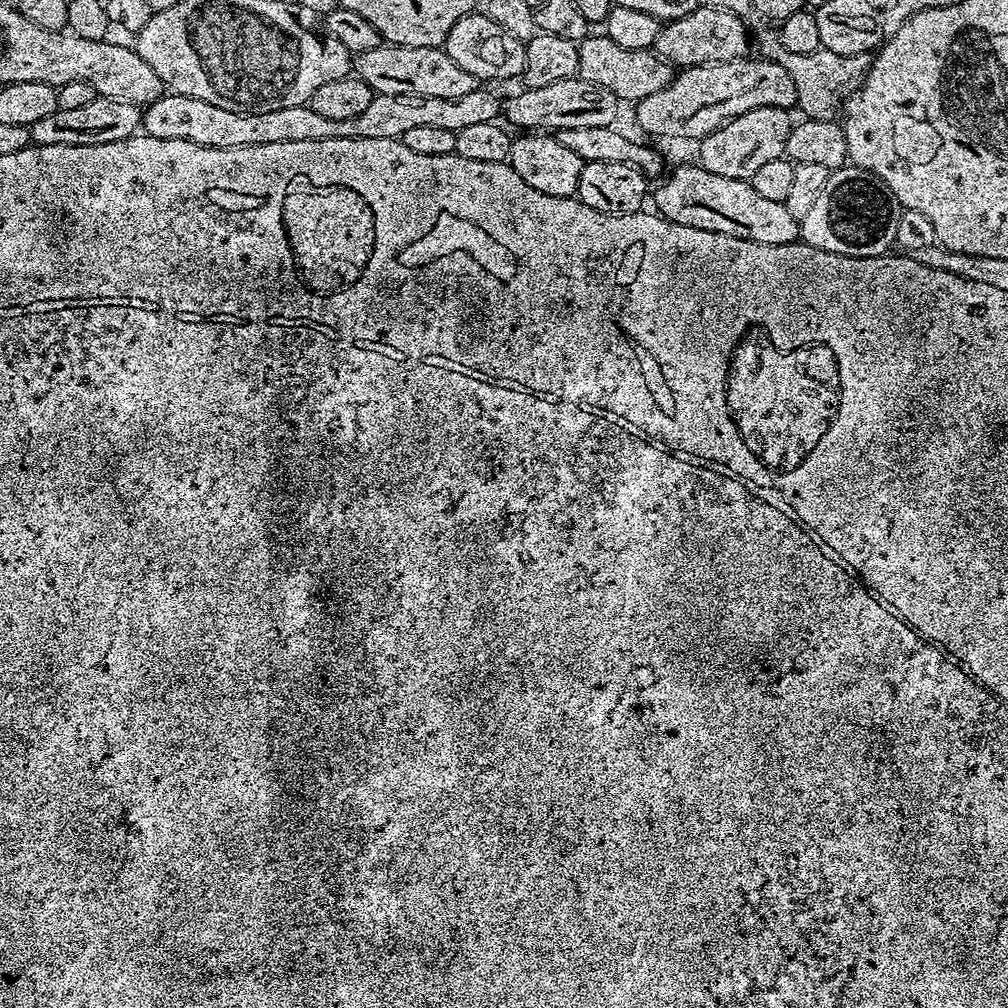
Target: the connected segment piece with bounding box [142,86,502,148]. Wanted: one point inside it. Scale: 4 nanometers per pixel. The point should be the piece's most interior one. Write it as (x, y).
(170, 117)

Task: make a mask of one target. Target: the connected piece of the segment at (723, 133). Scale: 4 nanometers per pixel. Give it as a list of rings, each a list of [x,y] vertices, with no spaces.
[[[762,106],[758,110],[750,110],[746,114],[727,120],[718,130],[695,141],[699,171],[731,180],[751,181],[754,173],[763,164],[784,156],[786,138],[790,138],[790,130],[794,123],[792,114],[787,108]]]

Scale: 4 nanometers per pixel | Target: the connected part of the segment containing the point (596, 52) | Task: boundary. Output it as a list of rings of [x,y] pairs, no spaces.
[[[589,34],[579,41],[580,71],[579,79],[594,82],[594,86],[606,86],[610,94],[614,94],[622,102],[635,102],[642,98],[650,98],[650,94],[658,94],[672,81],[673,65],[651,50],[625,50],[618,46],[607,34]]]

